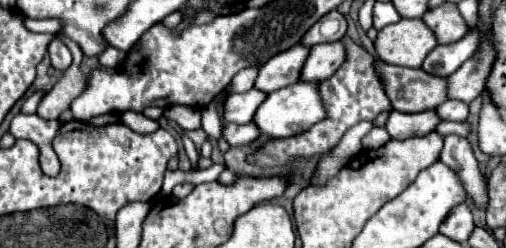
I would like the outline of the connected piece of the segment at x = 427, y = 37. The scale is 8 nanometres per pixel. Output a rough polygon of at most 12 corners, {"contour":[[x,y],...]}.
{"contour":[[401,19],[377,33],[377,57],[421,67],[437,47],[421,19]]}

